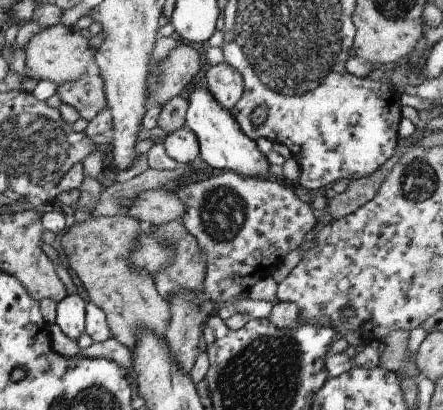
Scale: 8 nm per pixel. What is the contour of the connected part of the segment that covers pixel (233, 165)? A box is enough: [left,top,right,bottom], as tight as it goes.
[185,87,274,179]

